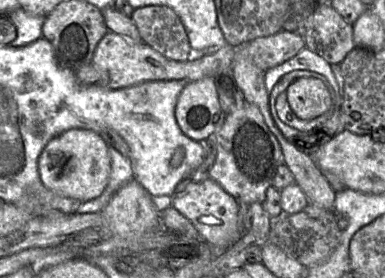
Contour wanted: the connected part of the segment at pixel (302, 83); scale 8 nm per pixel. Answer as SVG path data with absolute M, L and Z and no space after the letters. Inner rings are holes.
M315 77L296 80L288 87L287 97L293 112L304 120L323 115L332 104L329 88Z

